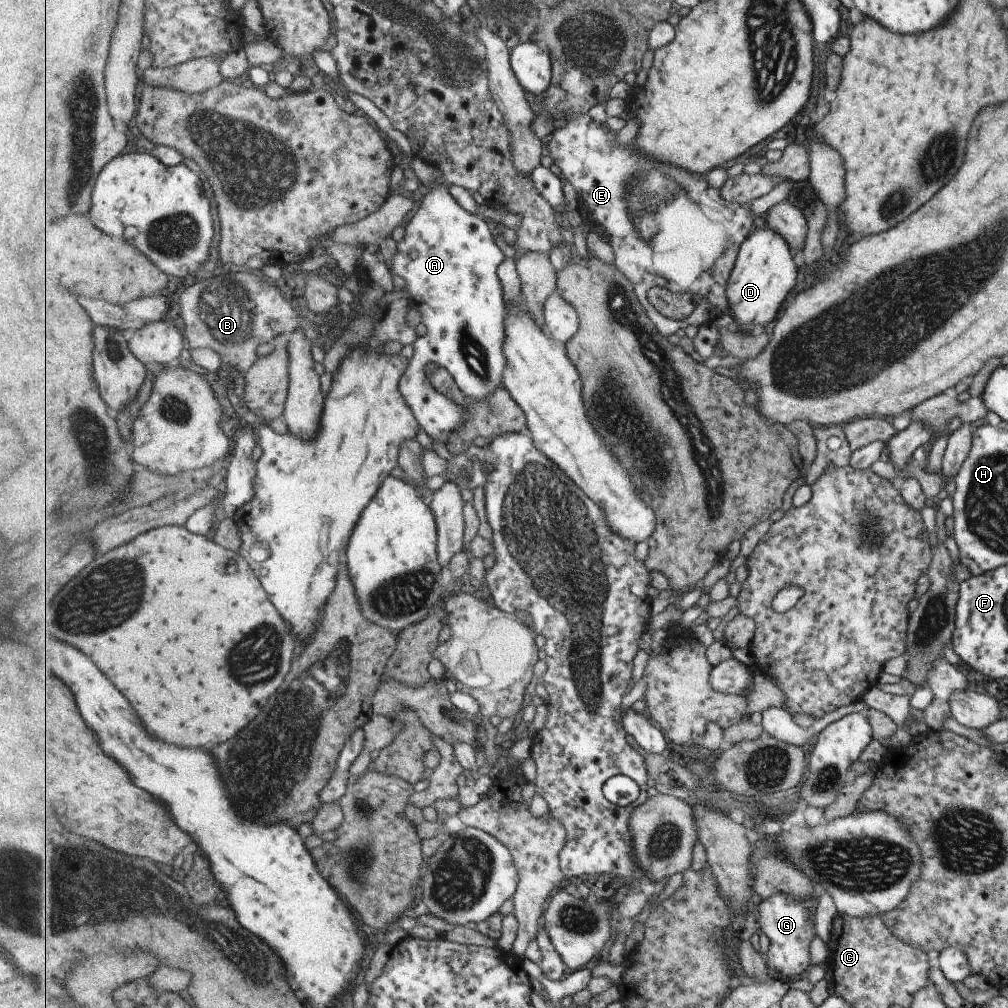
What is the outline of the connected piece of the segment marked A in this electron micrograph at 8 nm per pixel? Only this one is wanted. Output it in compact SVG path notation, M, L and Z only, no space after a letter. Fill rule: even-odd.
M435 182L435 186L431 186L430 191L427 190L414 216L405 225L404 237L396 244L396 251L391 268L395 274L399 274L407 282L405 297L413 307L414 317L426 327L426 334L419 337L413 344L414 355L410 358L411 364L399 383L400 390L410 403L415 418L418 419L425 432L445 445L449 440L449 434L459 434L453 430L459 428L461 420L437 420L437 414L441 414L441 418L443 416L461 418L465 416L465 412L461 406L455 406L455 404L445 404L447 408L437 408L439 404L425 404L425 366L435 363L445 367L456 377L459 392L463 392L467 400L489 402L491 396L499 388L505 388L503 374L506 373L508 359L506 354L507 307L503 298L504 287L501 286L498 268L507 257L507 250L501 248L494 231L489 228L489 224L483 218L465 210L451 196L449 187L445 188L443 182Z

